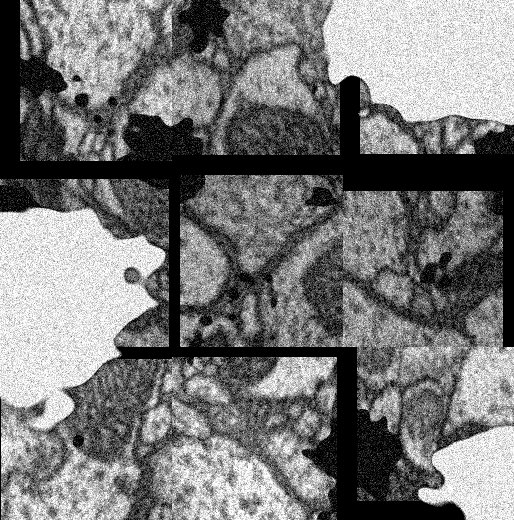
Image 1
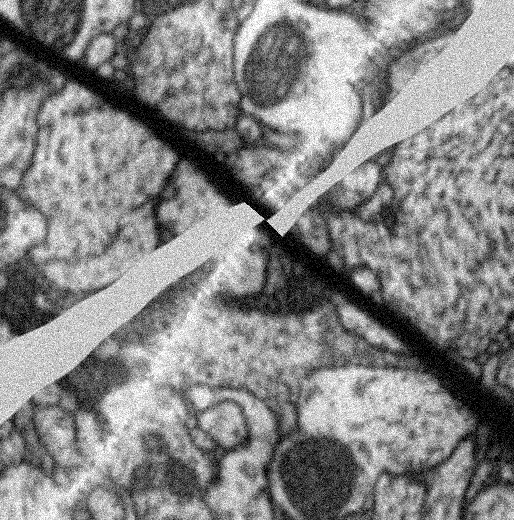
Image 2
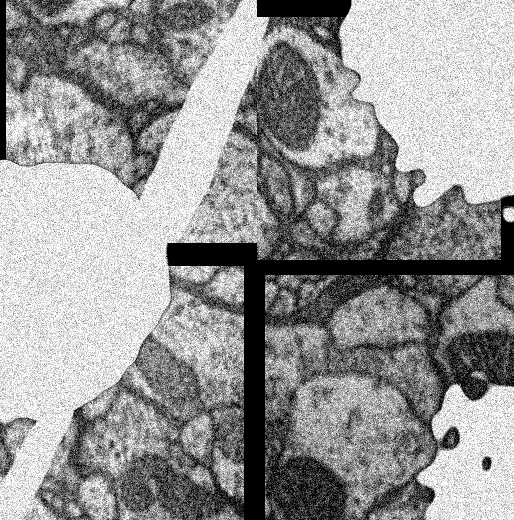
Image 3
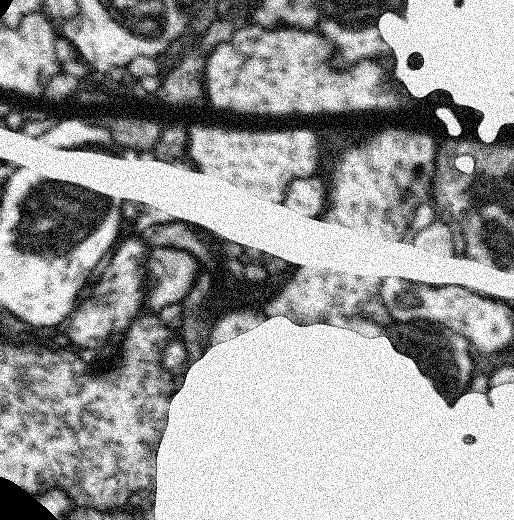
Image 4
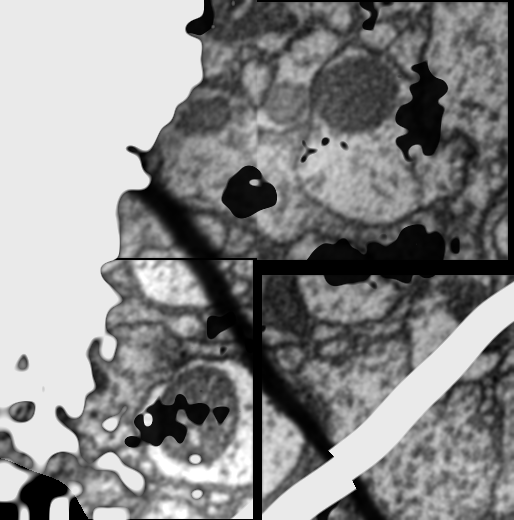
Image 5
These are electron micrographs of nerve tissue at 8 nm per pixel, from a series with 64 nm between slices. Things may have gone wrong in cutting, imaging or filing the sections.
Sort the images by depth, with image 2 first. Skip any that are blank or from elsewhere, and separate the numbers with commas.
2, 4, 5, 3, 1

